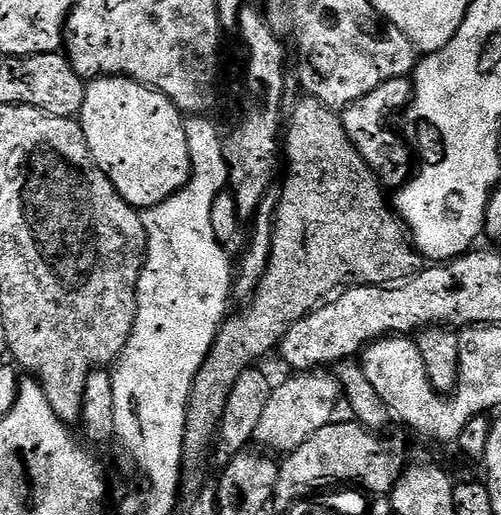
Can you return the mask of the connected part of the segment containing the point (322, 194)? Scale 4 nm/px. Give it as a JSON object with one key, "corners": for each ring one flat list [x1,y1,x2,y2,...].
{"corners":[[311,97,301,98,301,103,292,111,292,117,287,118,286,130,282,135,282,155,288,159,288,176,284,179,284,188,278,191,278,202,276,204,276,218,272,220,272,248,270,249,270,261,266,265,266,273,262,277,262,281,256,286,256,291,252,294,252,298,243,304,244,307,237,315,229,314,224,322,220,324,220,331,216,335,216,340,212,343,210,353,206,357,206,361,202,361,202,365,198,369,198,373,194,377,194,385,190,389,190,397,186,405,186,429,184,430,184,444,182,445,182,453,184,454,184,465,182,468,183,474,196,475,200,471,200,466,204,463,204,454,213,450,214,444,220,433,220,422,222,421,222,413,226,413,226,401,230,401,230,389,234,389,234,381,238,381,238,377,242,377,242,373,249,370,253,366,255,359,260,359,263,355,268,355,279,348,281,341,286,337,286,333,290,333,290,329,294,329,294,325,298,325,298,321,305,319,311,311,316,311,321,305,327,303,329,298,335,296,341,289,349,287,391,287,398,283,405,283,408,279,413,279,418,273,422,273,426,266,426,260,419,251,416,250,411,234,406,230,404,220,396,214,395,210,384,200,384,191,380,188,381,176,373,171,371,165,365,161,358,153,358,149,350,141,350,137,346,137,346,129,344,128,343,118,331,107,327,107,321,99]]}

